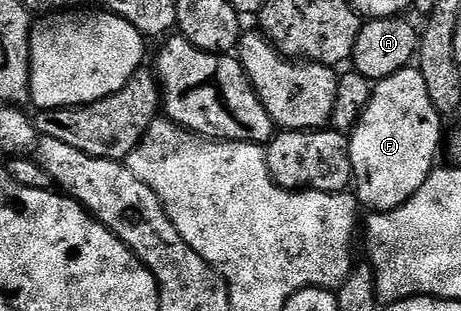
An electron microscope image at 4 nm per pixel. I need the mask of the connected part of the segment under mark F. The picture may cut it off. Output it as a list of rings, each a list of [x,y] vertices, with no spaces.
[[[410,66],[398,70],[393,76],[380,79],[372,87],[370,102],[348,139],[353,193],[360,207],[369,208],[368,211],[372,213],[393,211],[407,202],[416,190],[421,188],[421,184],[434,170],[437,152],[439,150],[440,153],[443,144],[441,122],[443,116],[437,112],[436,106],[430,99],[425,78],[418,67]]]

